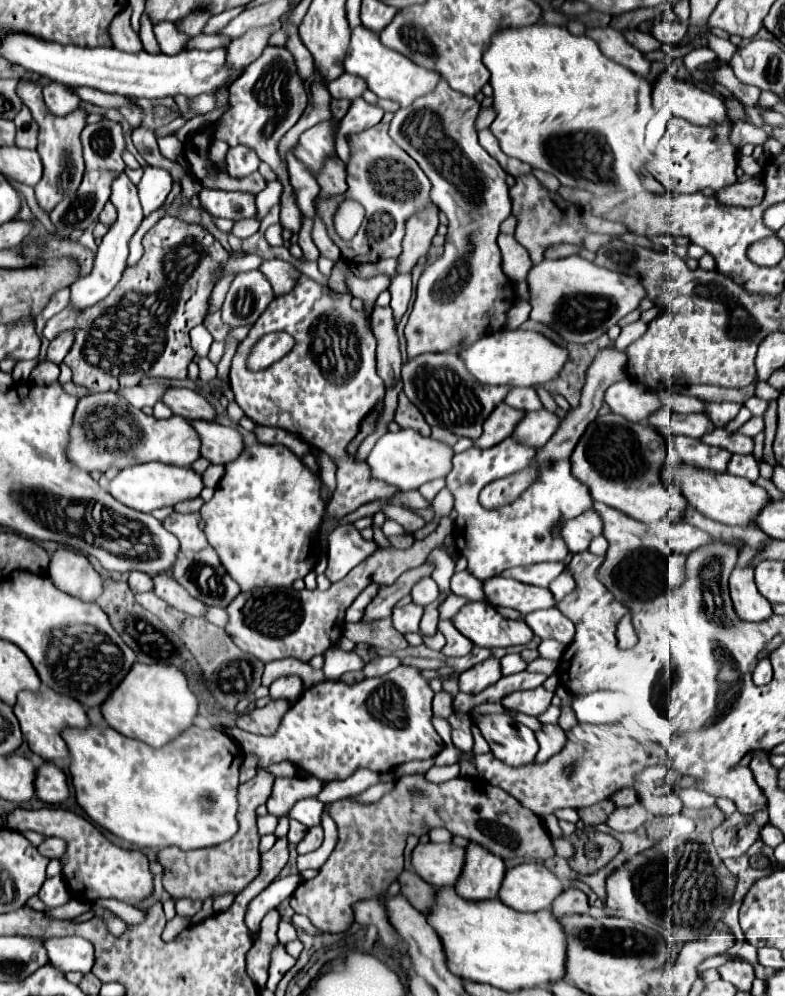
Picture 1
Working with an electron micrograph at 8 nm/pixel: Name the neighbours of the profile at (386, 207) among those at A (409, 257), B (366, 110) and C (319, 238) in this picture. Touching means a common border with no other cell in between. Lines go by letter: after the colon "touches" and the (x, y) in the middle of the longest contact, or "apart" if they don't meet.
A: touches (405, 227)
B: touches (369, 128)
C: touches (328, 233)

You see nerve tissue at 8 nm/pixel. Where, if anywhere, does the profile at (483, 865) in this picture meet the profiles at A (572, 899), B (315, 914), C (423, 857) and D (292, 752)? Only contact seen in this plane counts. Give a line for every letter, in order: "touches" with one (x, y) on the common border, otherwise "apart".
A: apart
B: touches (488, 850)
C: touches (463, 869)
D: apart

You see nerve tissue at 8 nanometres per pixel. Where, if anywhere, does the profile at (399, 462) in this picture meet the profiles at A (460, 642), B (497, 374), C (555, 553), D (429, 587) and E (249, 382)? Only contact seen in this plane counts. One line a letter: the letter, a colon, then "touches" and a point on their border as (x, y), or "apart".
A: apart
B: apart
C: touches (451, 466)
D: apart
E: touches (378, 479)

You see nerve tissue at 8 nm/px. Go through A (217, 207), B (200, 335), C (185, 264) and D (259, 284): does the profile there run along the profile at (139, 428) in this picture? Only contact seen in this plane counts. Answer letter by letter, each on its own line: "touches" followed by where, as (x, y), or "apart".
A: apart
B: apart
C: touches (103, 391)
D: apart

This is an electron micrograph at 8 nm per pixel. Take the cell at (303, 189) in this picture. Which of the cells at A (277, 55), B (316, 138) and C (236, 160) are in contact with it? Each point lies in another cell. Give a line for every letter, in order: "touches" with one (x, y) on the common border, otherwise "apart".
A: touches (291, 193)
B: touches (303, 165)
C: apart

